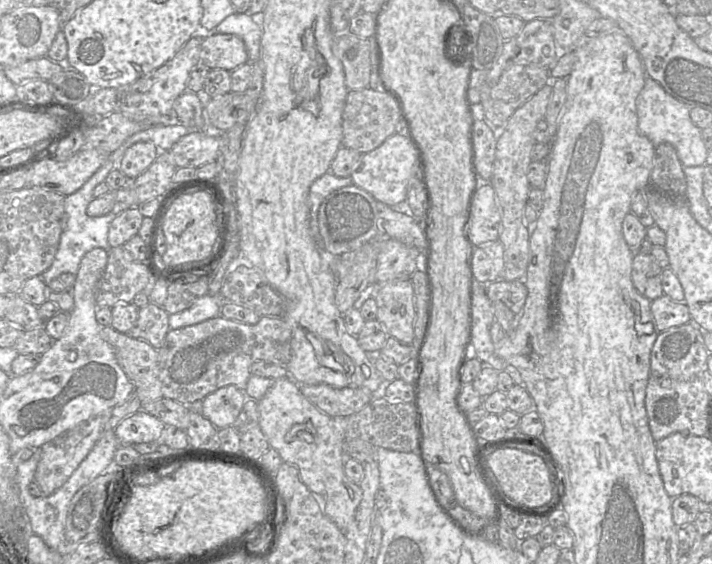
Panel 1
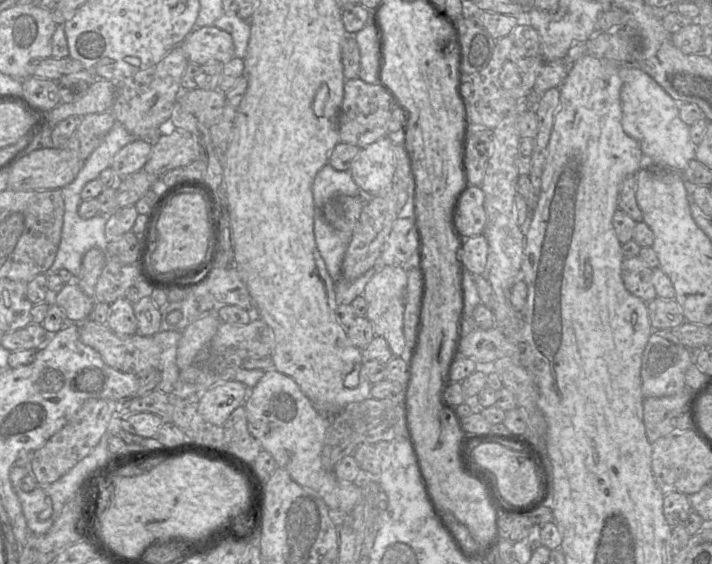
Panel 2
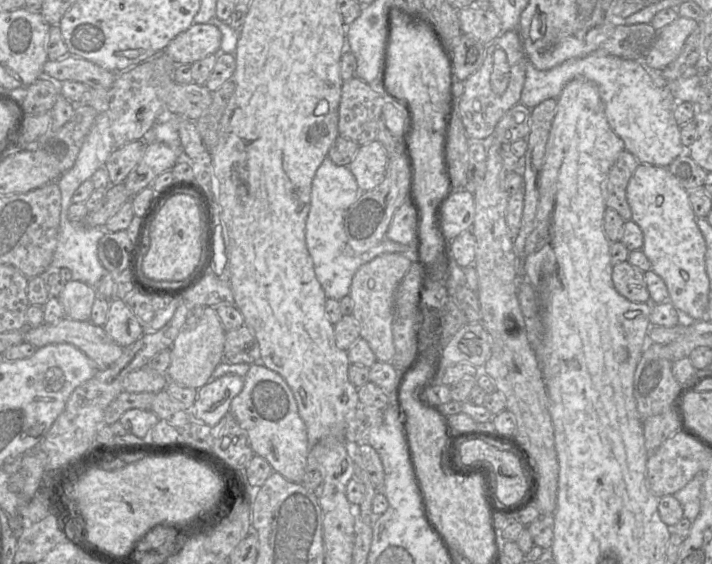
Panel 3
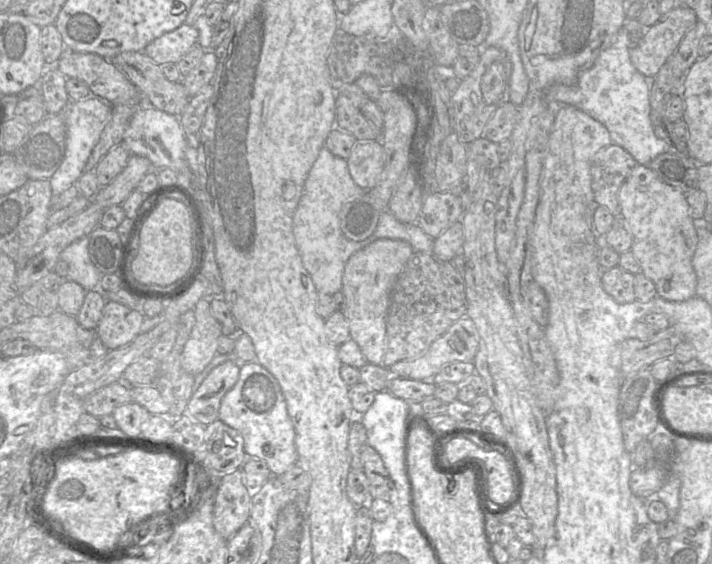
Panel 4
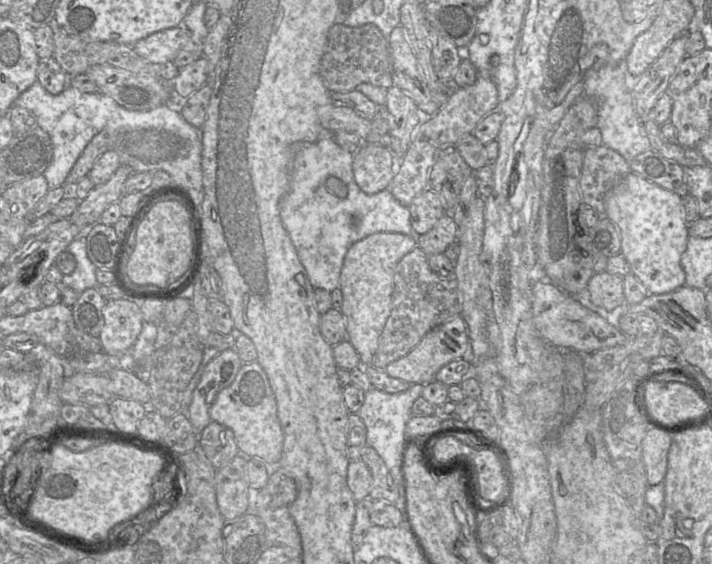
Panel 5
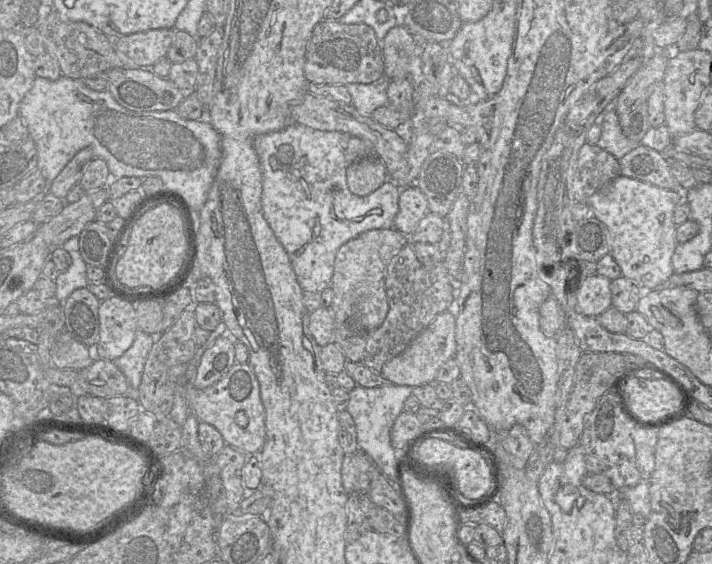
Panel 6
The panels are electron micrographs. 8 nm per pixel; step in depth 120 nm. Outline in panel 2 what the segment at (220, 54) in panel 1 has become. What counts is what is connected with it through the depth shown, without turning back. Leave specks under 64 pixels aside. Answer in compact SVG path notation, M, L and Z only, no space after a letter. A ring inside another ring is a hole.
M216 26L195 28L183 40L181 46L191 63L227 63L235 56L232 36Z

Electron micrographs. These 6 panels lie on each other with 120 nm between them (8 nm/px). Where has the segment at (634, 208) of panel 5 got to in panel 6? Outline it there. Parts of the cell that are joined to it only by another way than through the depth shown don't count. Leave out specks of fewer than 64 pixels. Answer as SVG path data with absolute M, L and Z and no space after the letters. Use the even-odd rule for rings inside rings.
M624 175L616 177L587 200L587 204L592 210L592 216L598 218L606 226L609 253L621 268L622 275L643 290L659 288L674 273L672 255L677 246L677 226L673 222L673 213L681 200L682 194L676 191L667 190Z

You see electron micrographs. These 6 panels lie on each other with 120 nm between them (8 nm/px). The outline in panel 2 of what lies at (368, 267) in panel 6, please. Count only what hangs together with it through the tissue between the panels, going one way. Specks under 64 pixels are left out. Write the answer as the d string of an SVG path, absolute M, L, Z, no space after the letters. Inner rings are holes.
M384 266L366 284L361 295L367 303L366 318L372 324L375 337L379 336L386 340L393 357L400 357L405 351L403 314L407 280L406 266Z

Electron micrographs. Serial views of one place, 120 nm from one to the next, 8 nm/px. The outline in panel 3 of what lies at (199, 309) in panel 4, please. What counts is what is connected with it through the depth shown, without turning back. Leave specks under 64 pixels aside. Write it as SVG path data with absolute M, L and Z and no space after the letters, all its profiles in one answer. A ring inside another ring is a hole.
M205 306L203 315L193 329L181 329L170 348L170 365L167 377L186 387L199 389L210 381L212 372L223 361L226 330L215 307Z

